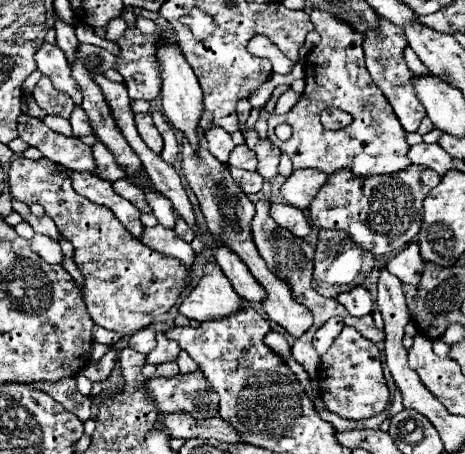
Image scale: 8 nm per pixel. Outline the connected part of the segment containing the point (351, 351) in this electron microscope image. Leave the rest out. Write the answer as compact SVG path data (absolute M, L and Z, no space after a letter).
M348 326L342 328L340 336L322 356L322 364L318 370L318 386L328 410L348 420L364 420L376 416L390 402L390 392L382 374L380 350L374 342L370 342L358 330Z

